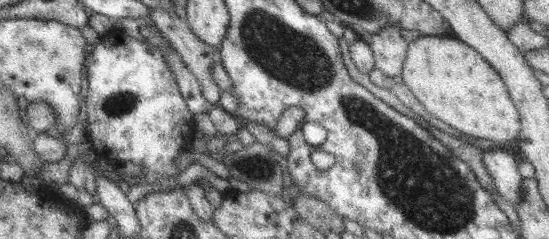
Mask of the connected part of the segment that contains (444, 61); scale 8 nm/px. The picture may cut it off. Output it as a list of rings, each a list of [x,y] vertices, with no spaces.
[[[423,36],[408,44],[408,55],[402,70],[402,83],[435,118],[453,126],[455,130],[474,138],[491,140],[495,145],[509,142],[520,135],[521,121],[504,80],[474,49],[456,37]]]

